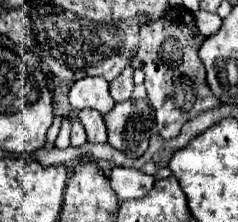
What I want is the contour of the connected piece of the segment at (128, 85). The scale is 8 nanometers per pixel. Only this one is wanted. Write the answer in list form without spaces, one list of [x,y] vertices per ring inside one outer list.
[[[128,66],[116,80],[112,80],[110,84],[110,94],[114,98],[114,102],[122,102],[122,100],[128,100],[132,90],[134,90],[134,70]]]

